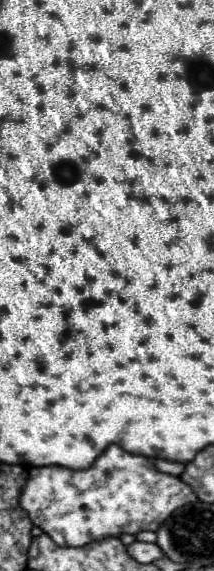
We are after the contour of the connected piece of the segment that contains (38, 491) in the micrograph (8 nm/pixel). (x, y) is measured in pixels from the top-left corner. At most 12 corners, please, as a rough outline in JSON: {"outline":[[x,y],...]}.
{"outline":[[109,445],[33,467],[21,507],[59,547],[157,531],[197,495]]}

